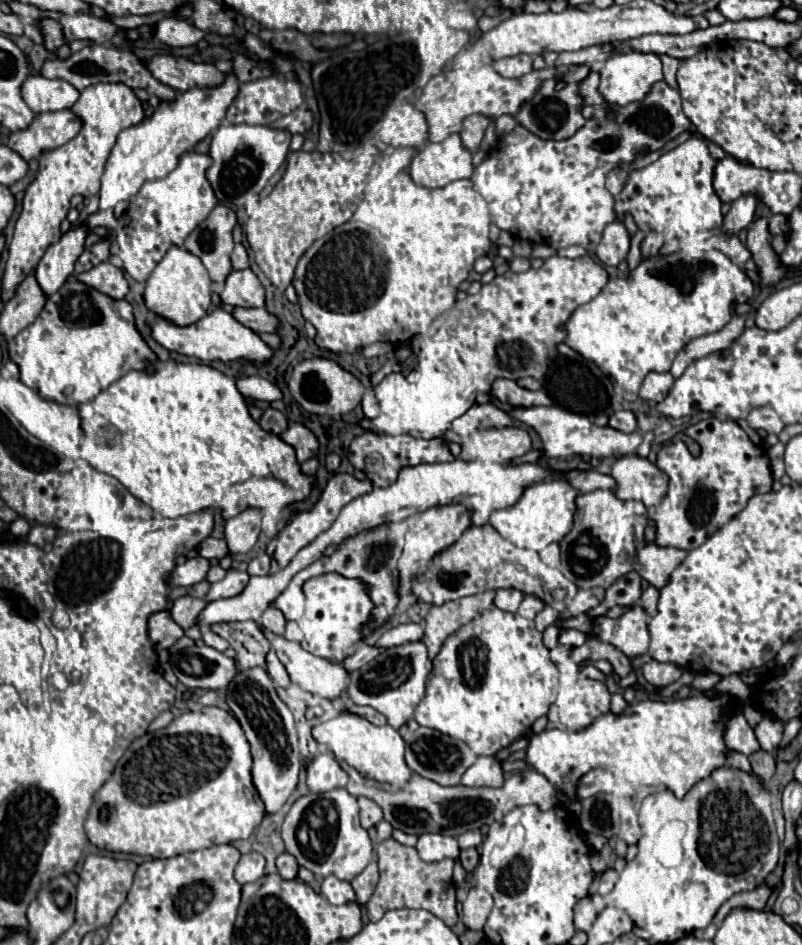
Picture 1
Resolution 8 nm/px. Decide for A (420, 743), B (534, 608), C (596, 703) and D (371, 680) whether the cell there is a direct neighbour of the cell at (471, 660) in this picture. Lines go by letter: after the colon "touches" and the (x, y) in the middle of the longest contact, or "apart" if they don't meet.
A: touches (451, 736)
B: touches (524, 616)
C: touches (554, 694)
D: touches (425, 690)

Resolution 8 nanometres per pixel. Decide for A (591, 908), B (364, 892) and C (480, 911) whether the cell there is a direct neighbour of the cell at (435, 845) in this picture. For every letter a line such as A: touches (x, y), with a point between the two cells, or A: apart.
A: apart
B: apart
C: apart

